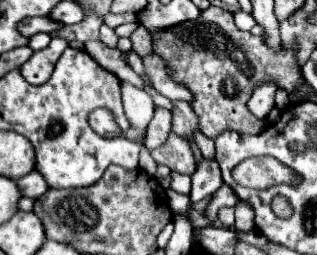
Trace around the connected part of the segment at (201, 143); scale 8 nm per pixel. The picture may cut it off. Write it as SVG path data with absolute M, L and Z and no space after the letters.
M197 131L194 134L194 140L200 149L202 156L205 158L213 158L215 156L214 141L206 137L202 132Z

